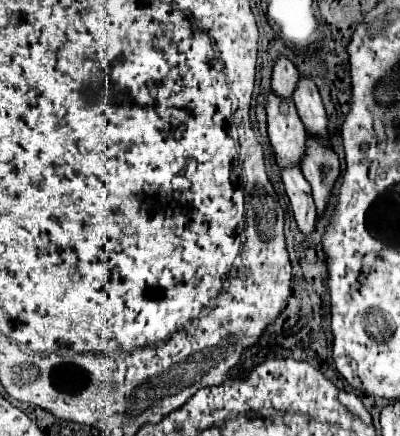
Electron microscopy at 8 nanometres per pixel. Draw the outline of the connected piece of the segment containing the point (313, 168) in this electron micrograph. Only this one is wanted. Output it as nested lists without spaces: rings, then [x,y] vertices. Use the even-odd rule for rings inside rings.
[[[308,138],[306,158],[302,160],[302,174],[312,186],[312,198],[320,218],[328,206],[332,188],[340,176],[340,162],[336,152],[326,150],[326,146],[314,142],[314,138]]]

